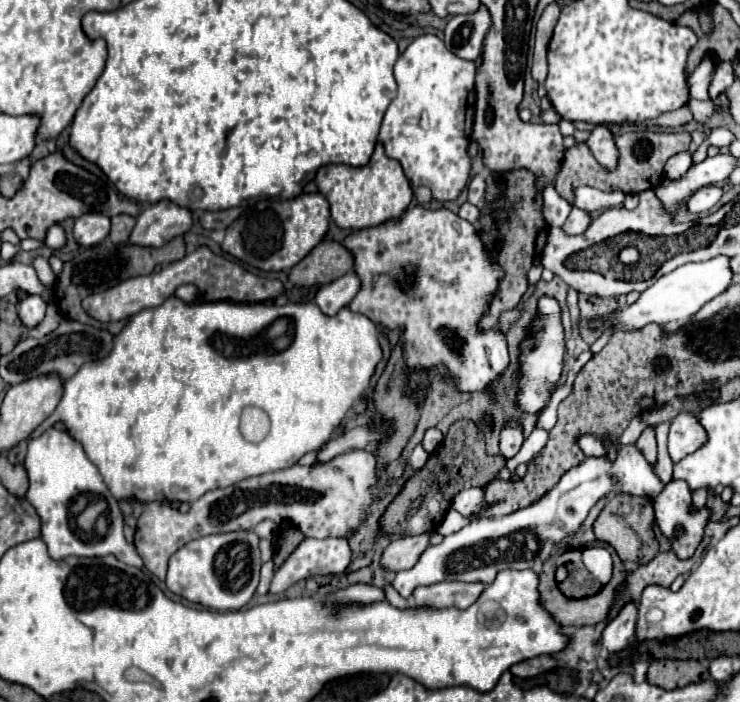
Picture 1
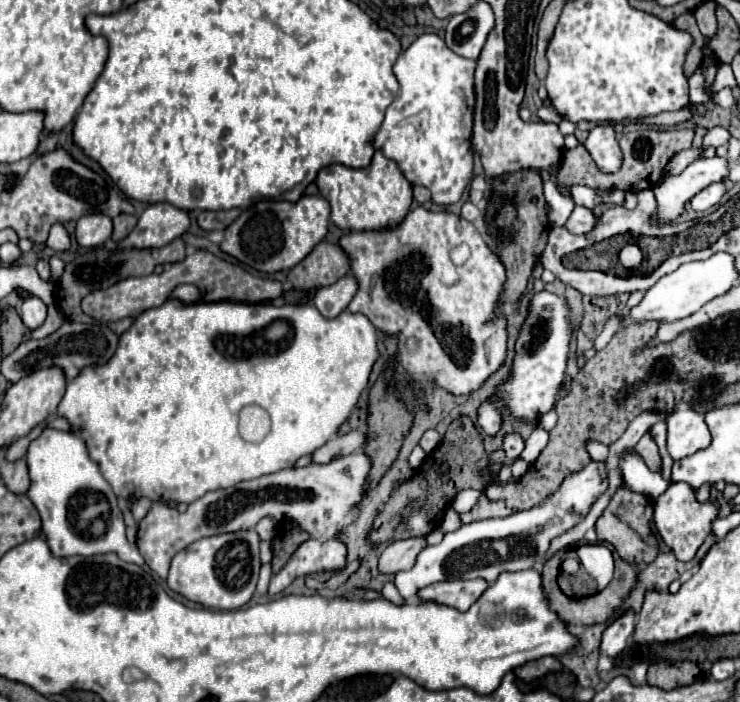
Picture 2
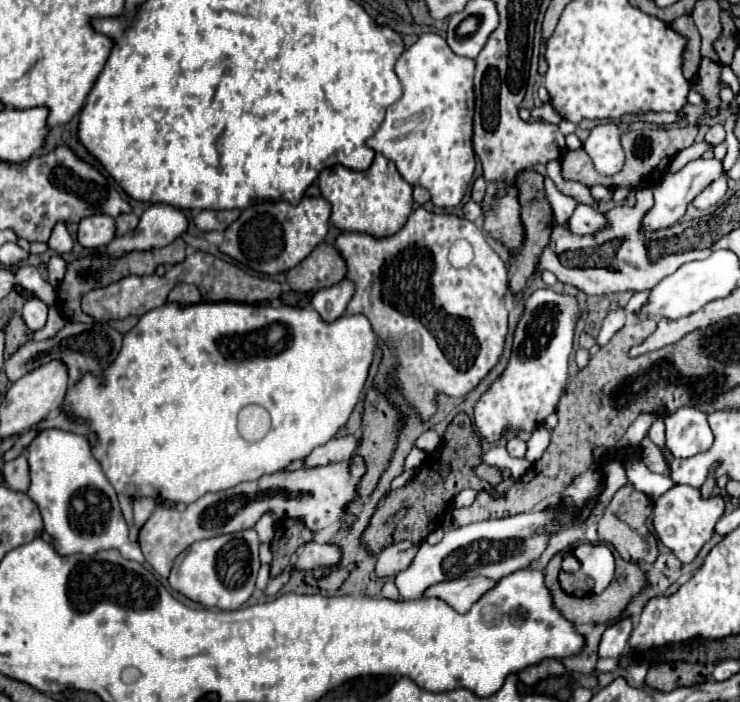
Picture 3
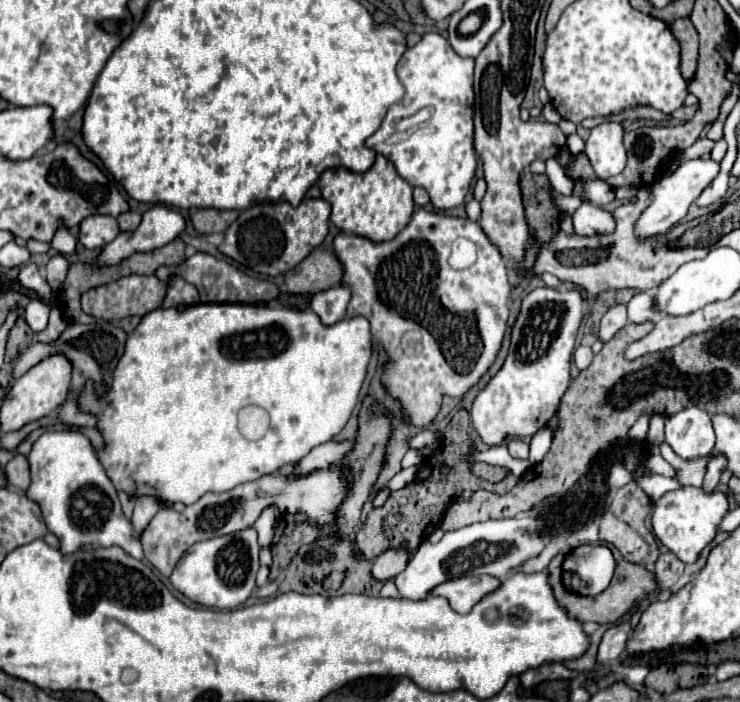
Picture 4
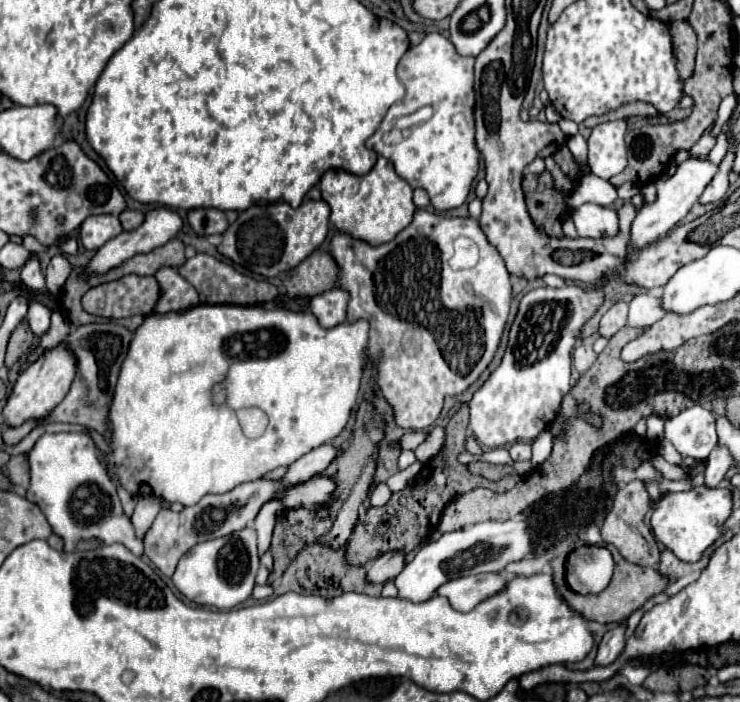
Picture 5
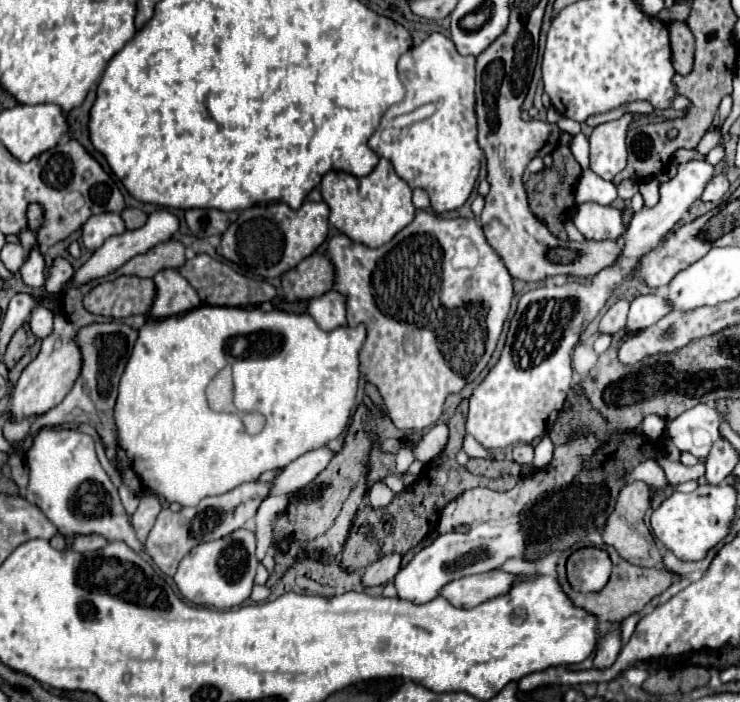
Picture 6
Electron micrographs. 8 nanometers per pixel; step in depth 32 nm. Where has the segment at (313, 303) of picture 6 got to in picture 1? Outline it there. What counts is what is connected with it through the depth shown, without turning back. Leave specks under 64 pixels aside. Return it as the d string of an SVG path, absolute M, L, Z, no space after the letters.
M346 272L344 276L336 278L330 284L324 284L318 294L316 294L316 304L320 310L328 316L334 316L340 308L348 306L350 300L358 294L360 290L360 278L356 272Z

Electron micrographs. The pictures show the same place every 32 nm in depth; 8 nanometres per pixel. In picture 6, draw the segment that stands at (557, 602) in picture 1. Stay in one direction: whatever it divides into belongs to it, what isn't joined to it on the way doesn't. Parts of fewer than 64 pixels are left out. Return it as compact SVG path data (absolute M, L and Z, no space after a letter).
M606 548L610 552L610 558L614 562L614 572L610 576L610 582L606 584L604 590L600 592L592 592L592 594L582 594L582 592L576 592L568 580L566 580L566 560L560 558L558 564L556 564L556 572L558 572L558 582L564 590L564 594L572 600L574 606L578 608L584 608L588 614L592 614L594 618L598 618L598 622L622 622L624 618L628 618L630 614L634 612L640 612L654 596L662 594L670 584L678 582L680 576L668 572L668 570L662 570L662 568L642 568L642 566L634 566L634 564L628 564L624 558L618 556L618 552L614 548Z

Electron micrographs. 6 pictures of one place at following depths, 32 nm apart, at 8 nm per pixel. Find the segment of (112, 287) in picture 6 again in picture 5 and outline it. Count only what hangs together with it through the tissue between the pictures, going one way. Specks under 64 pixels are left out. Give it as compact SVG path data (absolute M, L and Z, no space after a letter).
M130 274L130 276L124 276L120 280L114 280L114 282L108 282L108 284L100 284L96 288L90 288L82 296L82 308L88 314L100 316L100 318L112 318L112 320L134 316L134 314L146 316L146 314L150 314L156 308L156 302L160 300L160 294L162 292L160 292L160 286L158 286L154 276Z

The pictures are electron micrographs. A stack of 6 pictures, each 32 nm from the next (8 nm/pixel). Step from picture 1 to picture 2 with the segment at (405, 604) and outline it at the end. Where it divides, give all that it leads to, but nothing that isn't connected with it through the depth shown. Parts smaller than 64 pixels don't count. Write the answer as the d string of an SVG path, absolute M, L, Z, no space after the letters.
M388 582L388 584L382 588L382 596L384 596L386 600L390 600L392 604L404 604L404 598L398 594L398 590L396 590L396 586L394 586L392 582Z

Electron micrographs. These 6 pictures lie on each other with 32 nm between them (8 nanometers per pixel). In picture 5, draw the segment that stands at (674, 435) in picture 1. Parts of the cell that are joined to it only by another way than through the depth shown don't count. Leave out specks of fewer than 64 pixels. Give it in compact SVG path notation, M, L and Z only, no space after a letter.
M692 406L684 412L666 418L666 440L680 452L680 456L690 456L706 460L716 446L716 416L704 406Z

